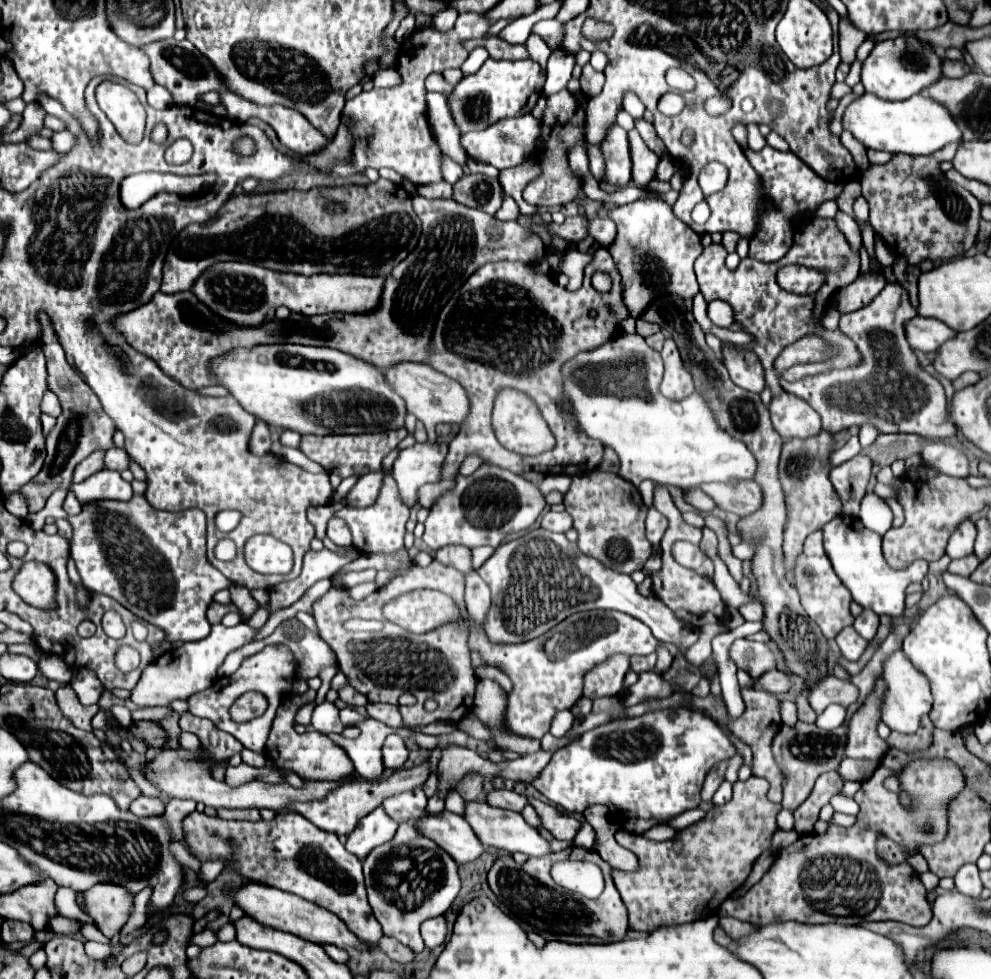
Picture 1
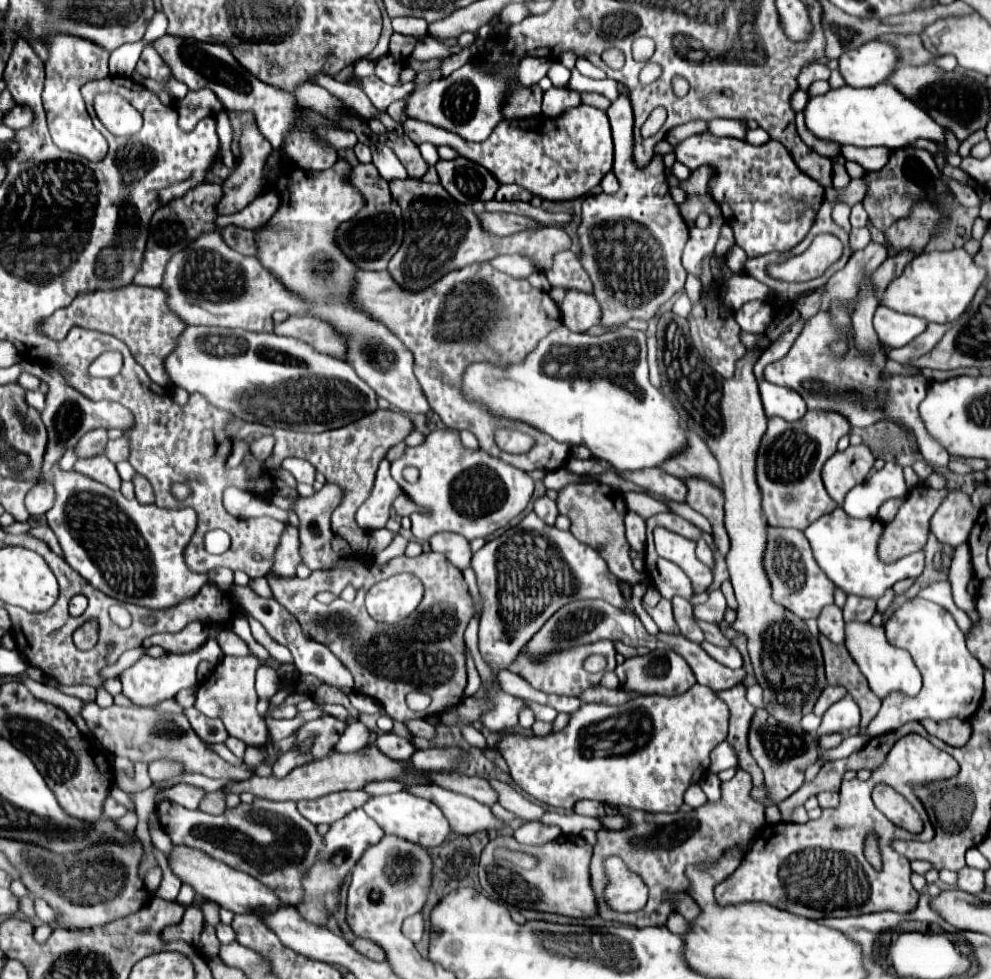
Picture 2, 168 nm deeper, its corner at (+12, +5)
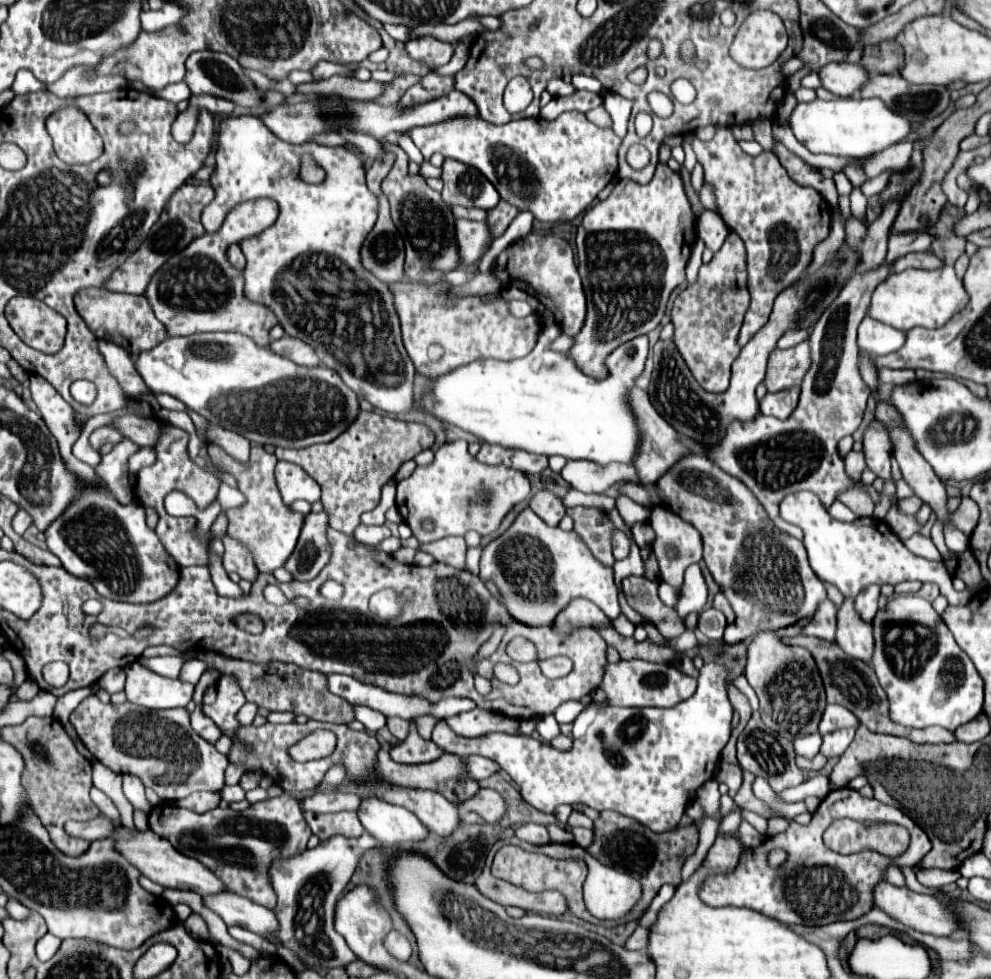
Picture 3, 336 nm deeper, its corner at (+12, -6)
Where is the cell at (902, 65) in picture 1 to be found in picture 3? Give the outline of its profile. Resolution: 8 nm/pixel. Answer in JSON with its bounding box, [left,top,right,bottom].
[820,62,870,98]

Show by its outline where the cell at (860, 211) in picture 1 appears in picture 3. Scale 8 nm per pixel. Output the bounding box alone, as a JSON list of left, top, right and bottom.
[862,172,890,198]

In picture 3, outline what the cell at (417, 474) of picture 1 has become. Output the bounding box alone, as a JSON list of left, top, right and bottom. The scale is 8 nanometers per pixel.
[396,440,530,544]

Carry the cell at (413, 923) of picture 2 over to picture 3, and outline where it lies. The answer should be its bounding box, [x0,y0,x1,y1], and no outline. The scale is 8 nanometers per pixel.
[384,930,412,960]

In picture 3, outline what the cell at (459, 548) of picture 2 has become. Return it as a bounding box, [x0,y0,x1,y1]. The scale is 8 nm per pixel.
[420,536,466,568]

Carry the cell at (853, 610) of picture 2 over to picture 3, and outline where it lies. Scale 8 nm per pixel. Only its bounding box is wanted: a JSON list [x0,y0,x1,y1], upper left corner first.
[854,586,880,622]

